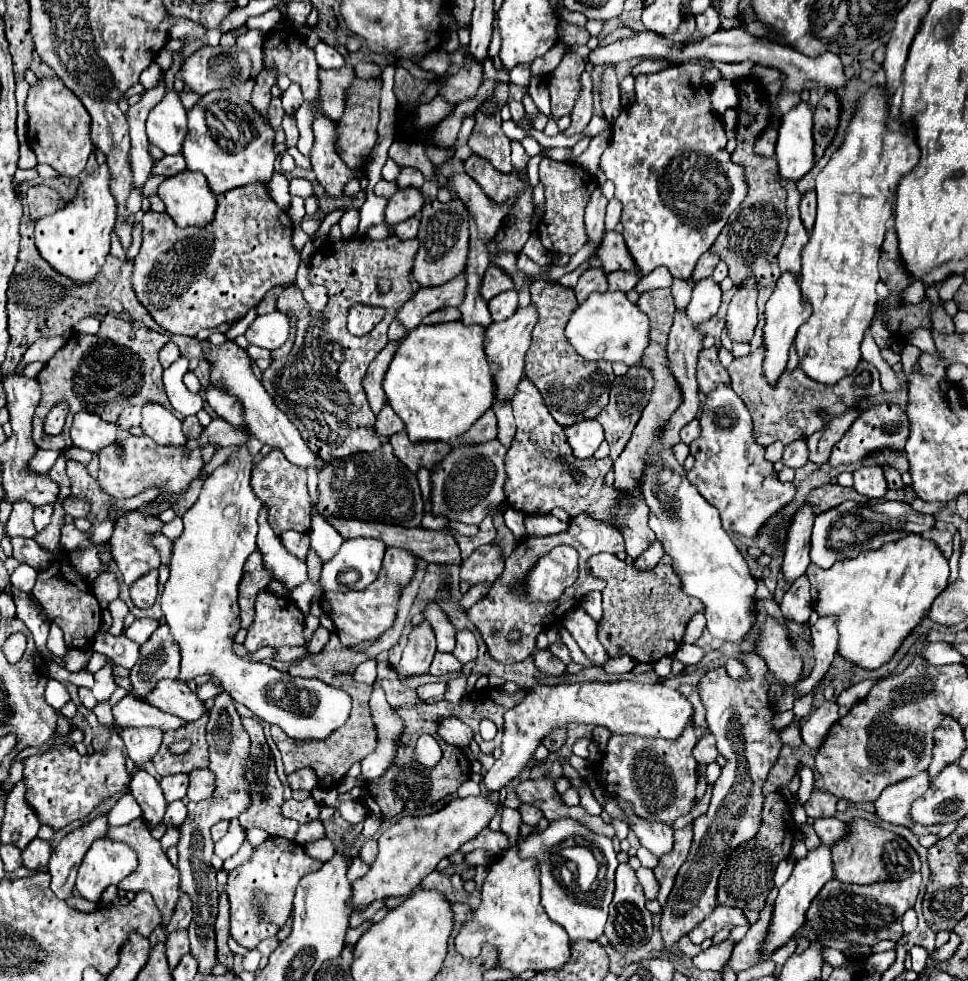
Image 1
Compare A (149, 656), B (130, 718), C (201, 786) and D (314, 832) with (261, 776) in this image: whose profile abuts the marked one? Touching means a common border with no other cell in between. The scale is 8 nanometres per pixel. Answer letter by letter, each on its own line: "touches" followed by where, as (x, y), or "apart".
A: apart
B: apart
C: apart
D: touches (297, 832)

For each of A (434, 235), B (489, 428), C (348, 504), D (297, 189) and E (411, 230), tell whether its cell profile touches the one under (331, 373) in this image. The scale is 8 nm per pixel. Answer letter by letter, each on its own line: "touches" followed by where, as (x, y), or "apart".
A: touches (414, 257)
B: apart
C: touches (355, 453)
D: apart
E: touches (402, 240)

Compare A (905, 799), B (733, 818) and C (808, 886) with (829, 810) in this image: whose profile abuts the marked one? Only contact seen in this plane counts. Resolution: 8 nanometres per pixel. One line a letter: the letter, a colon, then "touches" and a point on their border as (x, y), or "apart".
A: apart
B: apart
C: apart

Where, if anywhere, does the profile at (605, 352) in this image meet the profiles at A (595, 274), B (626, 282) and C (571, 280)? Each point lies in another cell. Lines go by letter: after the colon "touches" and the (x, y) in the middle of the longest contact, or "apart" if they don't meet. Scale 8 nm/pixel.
A: touches (592, 293)
B: touches (617, 290)
C: apart

